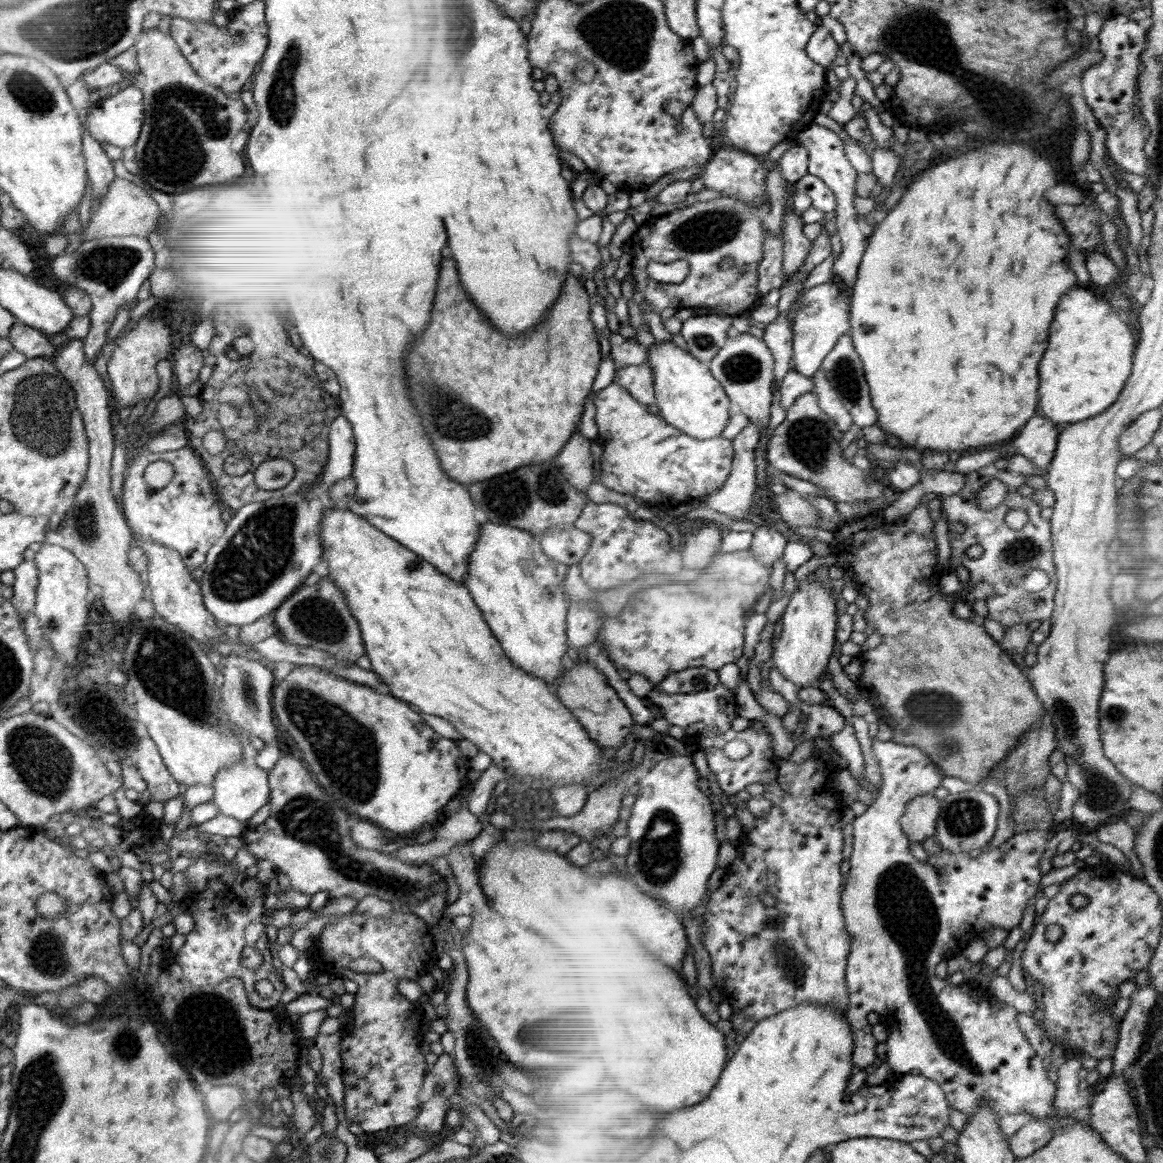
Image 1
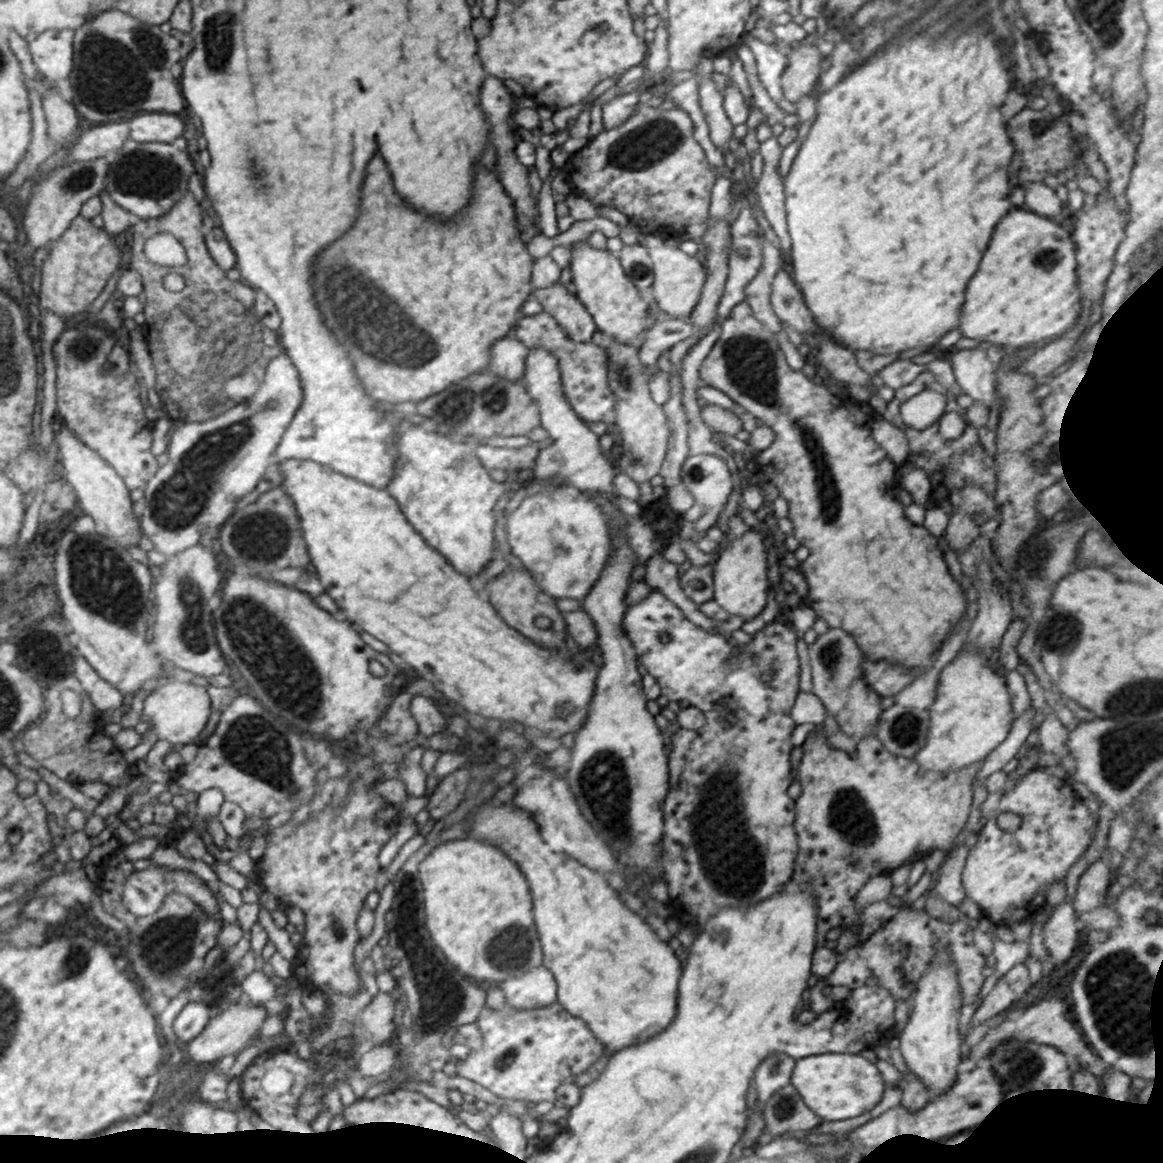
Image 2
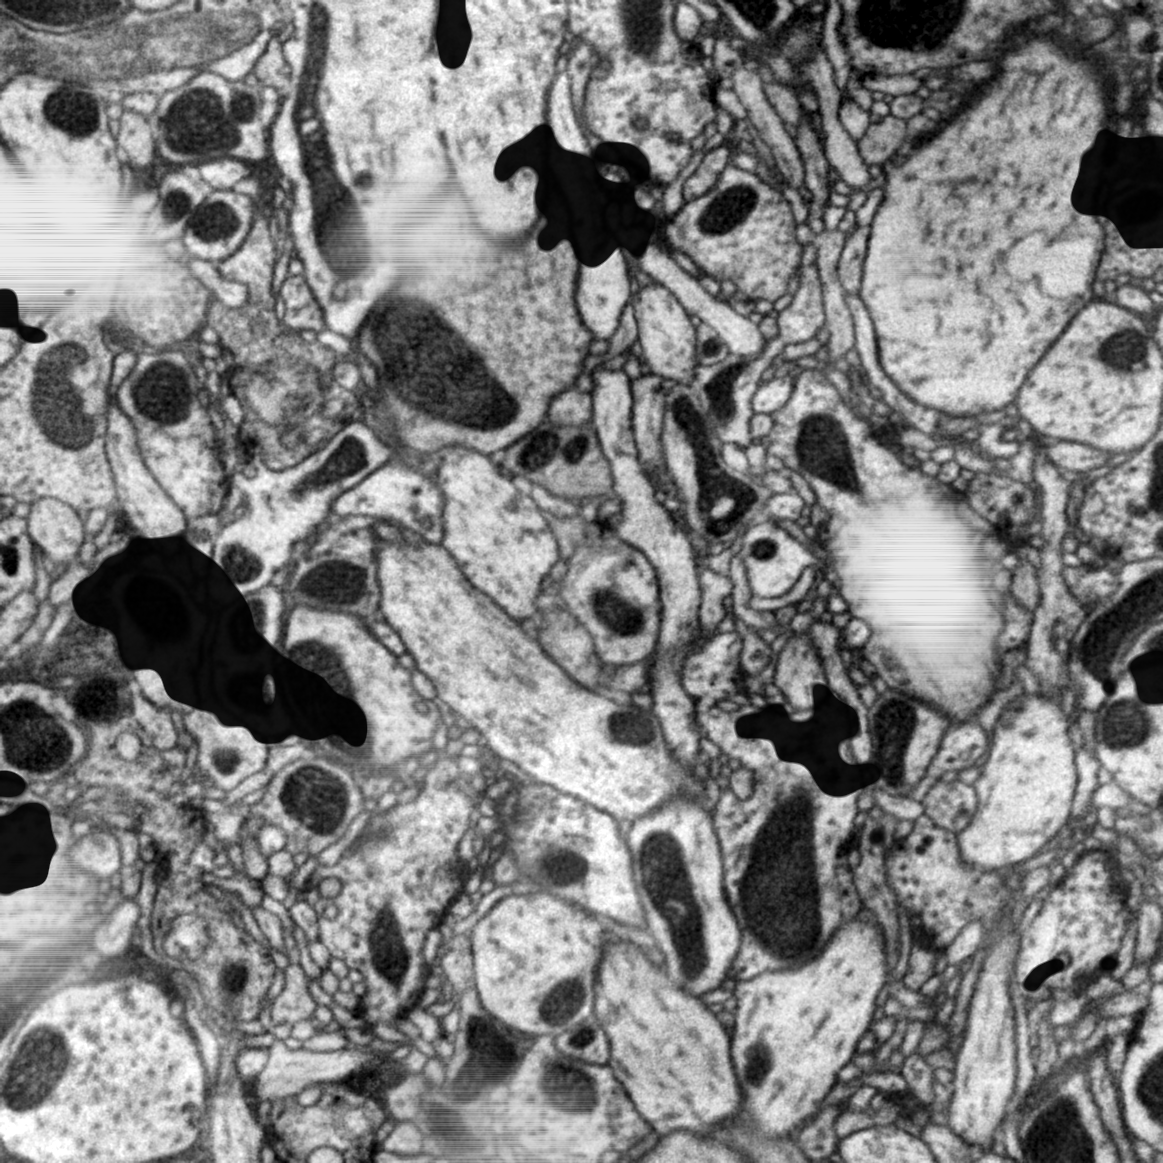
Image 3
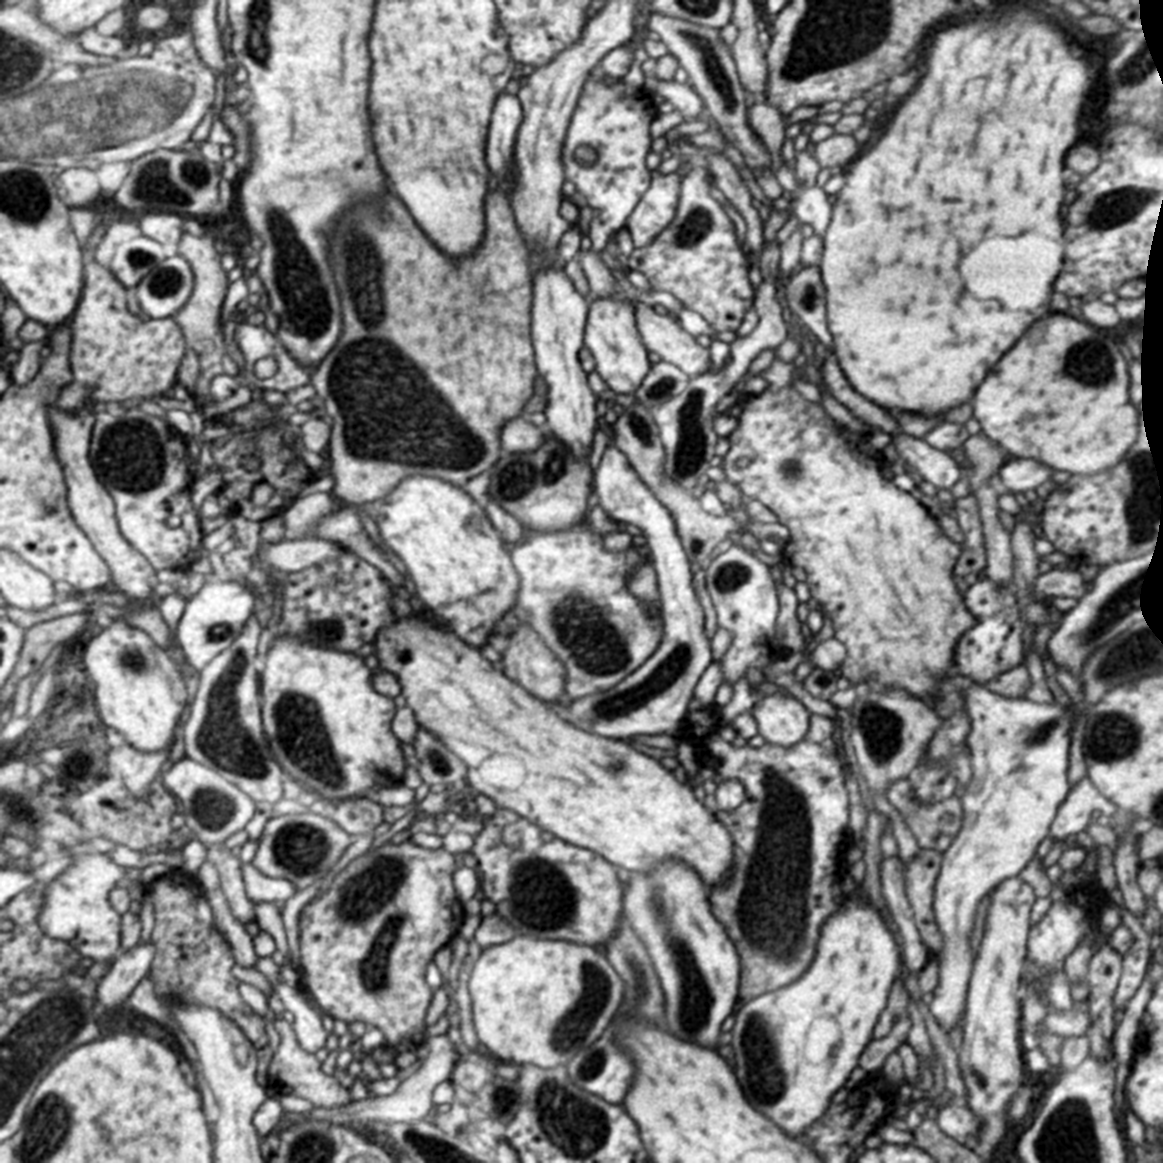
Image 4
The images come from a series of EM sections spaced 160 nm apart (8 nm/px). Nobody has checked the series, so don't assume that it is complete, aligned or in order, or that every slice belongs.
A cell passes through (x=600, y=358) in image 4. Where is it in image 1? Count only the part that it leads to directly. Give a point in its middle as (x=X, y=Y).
(x=689, y=397)

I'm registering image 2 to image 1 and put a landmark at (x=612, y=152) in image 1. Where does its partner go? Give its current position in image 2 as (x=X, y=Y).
(x=546, y=74)

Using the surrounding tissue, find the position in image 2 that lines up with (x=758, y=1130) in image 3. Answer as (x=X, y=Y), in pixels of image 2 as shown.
(x=712, y=1057)

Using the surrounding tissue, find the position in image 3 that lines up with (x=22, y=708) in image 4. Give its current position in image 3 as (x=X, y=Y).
(x=40, y=637)

